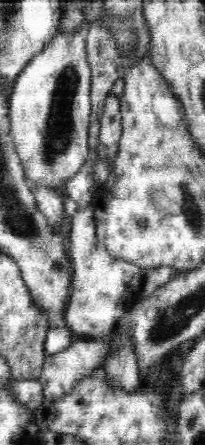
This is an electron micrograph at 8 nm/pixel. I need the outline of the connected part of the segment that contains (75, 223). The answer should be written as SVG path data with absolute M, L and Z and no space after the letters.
M90 157L90 159L87 160L81 168L79 168L79 172L77 172L75 176L71 176L71 178L69 178L63 190L63 193L69 199L77 202L77 206L78 206L77 212L75 212L75 214L72 216L73 219L71 221L71 230L70 230L69 237L67 238L67 251L68 251L69 258L71 259L73 272L72 272L70 297L64 308L63 320L61 320L61 324L59 327L56 327L55 329L49 328L48 334L45 338L45 344L43 344L45 345L45 354L47 355L54 355L54 354L57 354L58 352L65 351L66 348L69 347L70 344L74 342L77 338L84 337L84 338L101 339L102 336L109 336L111 333L111 328L114 328L116 326L117 320L119 320L119 318L123 316L123 314L130 307L132 307L132 305L139 299L140 294L142 294L142 292L145 291L145 279L142 278L142 268L140 266L137 266L135 263L129 262L128 260L123 260L123 259L119 259L119 258L115 258L114 256L111 256L111 253L107 250L107 247L103 246L103 244L101 244L101 242L99 242L99 239L96 237L94 208L91 208L91 199L93 198L91 188L94 187L93 167L92 167L93 163L94 163L94 159Z

